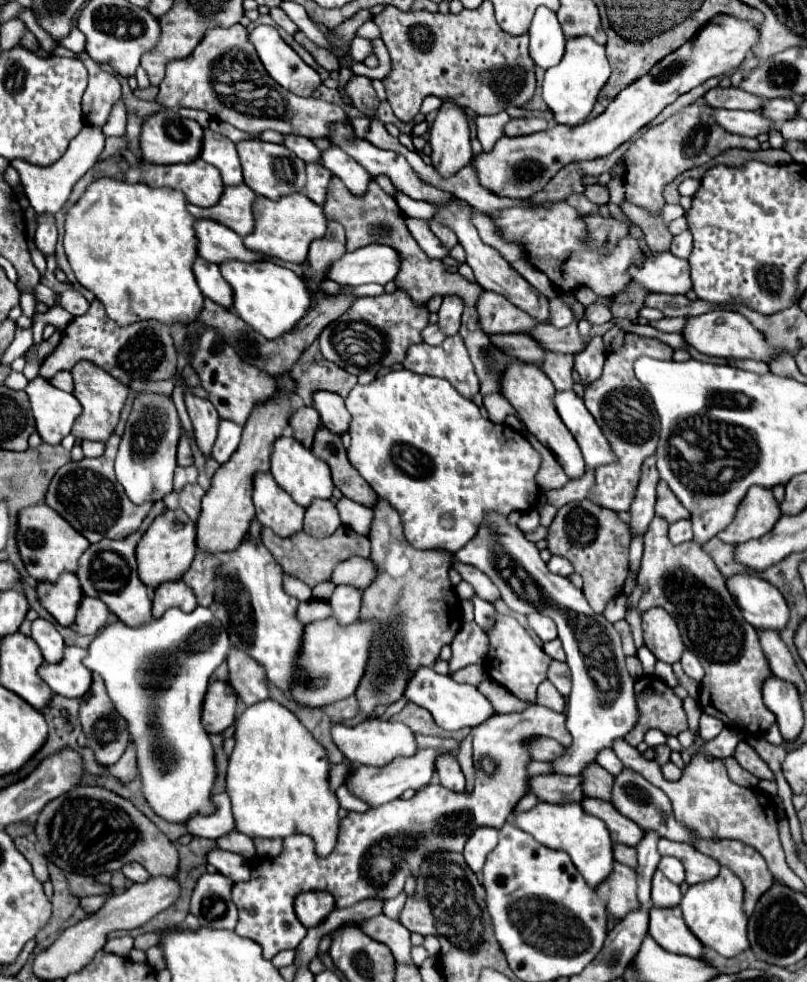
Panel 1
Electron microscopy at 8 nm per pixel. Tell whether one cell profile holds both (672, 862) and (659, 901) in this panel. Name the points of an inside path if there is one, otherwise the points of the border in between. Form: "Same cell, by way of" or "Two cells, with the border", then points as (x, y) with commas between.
Two cells, with the border (657, 870), (660, 870), (668, 879), (670, 879), (670, 881), (672, 881), (672, 883), (675, 883), (676, 885), (680, 886)

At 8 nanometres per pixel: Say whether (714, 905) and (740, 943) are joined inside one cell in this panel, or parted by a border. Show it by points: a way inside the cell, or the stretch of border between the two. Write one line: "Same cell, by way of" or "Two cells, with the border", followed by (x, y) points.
Same cell, by way of (722, 922)

